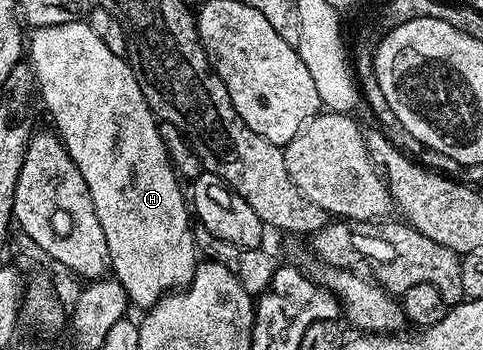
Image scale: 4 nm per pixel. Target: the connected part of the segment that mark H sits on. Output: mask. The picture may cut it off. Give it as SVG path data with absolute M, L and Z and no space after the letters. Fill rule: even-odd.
M84 20L34 28L28 40L28 56L32 58L30 65L36 73L35 89L38 91L39 101L44 101L44 106L48 109L49 116L52 117L53 124L51 125L55 133L60 135L60 140L68 149L68 154L74 160L74 164L78 164L78 172L82 172L82 180L86 180L86 188L90 188L90 196L94 200L94 212L98 212L98 220L102 223L102 233L106 235L106 248L110 248L111 273L116 281L122 284L122 288L128 294L128 301L133 307L151 308L165 294L175 292L191 283L198 265L198 251L194 222L190 217L190 206L186 201L185 191L184 194L180 191L179 184L181 183L178 181L178 174L173 167L172 159L168 157L166 138L160 135L159 128L161 127L158 125L158 119L148 107L148 101L142 96L142 88L138 84L136 73L132 71L132 66L129 65L127 59L114 55L104 41L99 39L91 23Z

